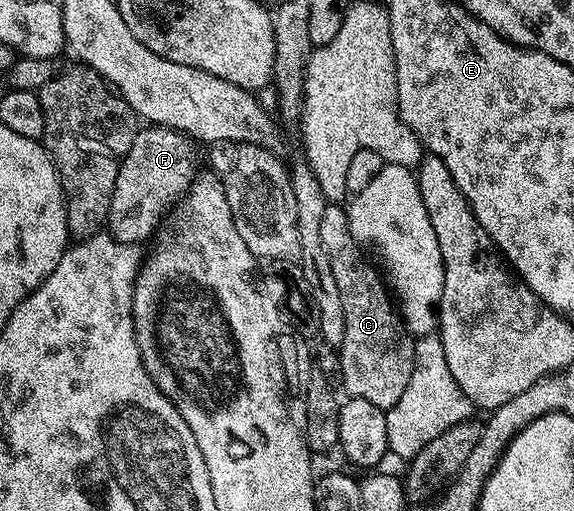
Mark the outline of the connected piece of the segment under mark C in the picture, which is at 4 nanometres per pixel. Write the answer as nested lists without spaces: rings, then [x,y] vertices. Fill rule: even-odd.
[[[329,203],[326,214],[322,214],[322,246],[326,250],[326,258],[330,258],[330,270],[334,270],[334,283],[338,286],[338,295],[342,298],[342,314],[346,314],[346,326],[342,338],[338,341],[338,351],[340,353],[340,374],[339,383],[344,383],[344,388],[349,397],[354,399],[365,399],[373,406],[378,406],[385,410],[392,408],[398,402],[398,398],[402,398],[402,394],[406,391],[406,386],[410,383],[410,374],[414,374],[414,354],[416,353],[416,340],[411,332],[404,326],[404,321],[398,311],[397,305],[394,303],[393,297],[390,295],[390,289],[386,283],[385,277],[364,257],[365,249],[353,238],[352,231],[348,229],[348,214],[339,203]]]

